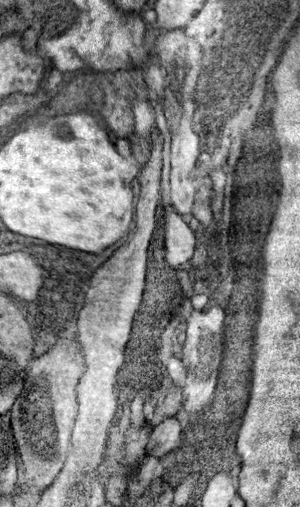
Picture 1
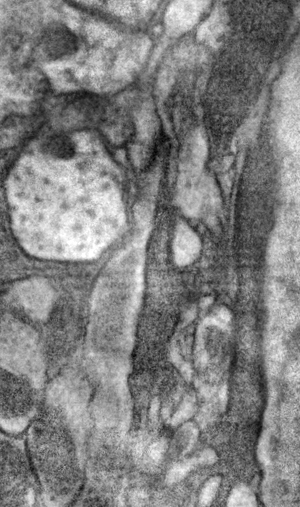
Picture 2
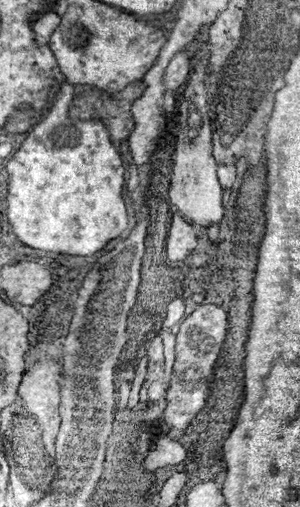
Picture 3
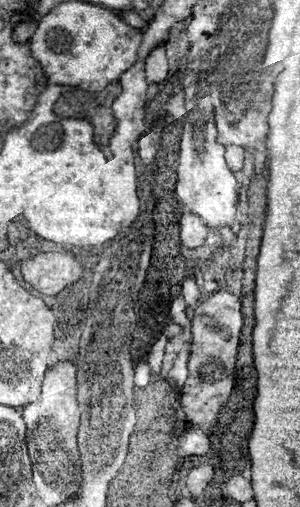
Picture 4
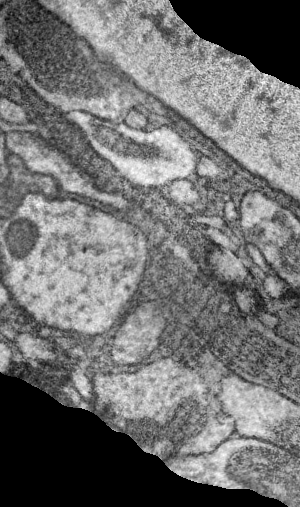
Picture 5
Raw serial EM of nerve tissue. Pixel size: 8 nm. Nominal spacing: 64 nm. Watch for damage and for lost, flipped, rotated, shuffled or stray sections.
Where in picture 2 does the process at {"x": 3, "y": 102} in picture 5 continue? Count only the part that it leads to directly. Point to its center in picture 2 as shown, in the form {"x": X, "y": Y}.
{"x": 166, "y": 80}

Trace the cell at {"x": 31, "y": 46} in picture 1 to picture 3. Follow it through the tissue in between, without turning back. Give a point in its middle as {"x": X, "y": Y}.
{"x": 45, "y": 26}

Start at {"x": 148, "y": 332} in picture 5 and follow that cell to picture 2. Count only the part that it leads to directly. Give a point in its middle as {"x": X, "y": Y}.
{"x": 36, "y": 297}

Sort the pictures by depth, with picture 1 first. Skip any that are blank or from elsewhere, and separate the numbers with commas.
1, 2, 3, 4, 5

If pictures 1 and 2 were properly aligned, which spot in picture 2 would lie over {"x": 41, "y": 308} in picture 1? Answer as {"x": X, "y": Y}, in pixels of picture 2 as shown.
{"x": 53, "y": 330}

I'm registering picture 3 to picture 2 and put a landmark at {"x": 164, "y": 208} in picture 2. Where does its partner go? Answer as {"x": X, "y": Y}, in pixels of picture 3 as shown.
{"x": 163, "y": 200}

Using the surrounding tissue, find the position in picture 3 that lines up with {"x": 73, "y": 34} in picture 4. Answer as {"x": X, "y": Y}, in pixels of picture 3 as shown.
{"x": 93, "y": 34}

